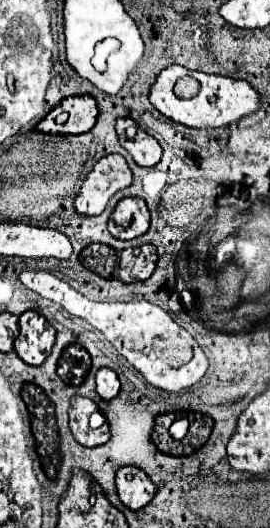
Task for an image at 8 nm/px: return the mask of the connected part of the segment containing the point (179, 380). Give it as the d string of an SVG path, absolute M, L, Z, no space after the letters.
M23 271L21 273L21 281L27 289L39 293L41 297L59 303L65 311L69 311L75 317L81 317L89 323L89 327L99 329L101 337L107 337L107 341L125 357L129 359L129 363L153 385L159 387L163 391L183 391L193 387L195 383L199 383L207 371L207 357L203 353L203 349L197 345L197 341L193 339L193 335L189 331L185 331L181 325L177 325L171 315L167 311L163 311L161 307L149 303L149 300L141 299L140 301L129 301L129 303L95 303L91 299L87 299L85 295L81 295L79 291L75 291L69 283L57 279L55 275L51 275L49 271Z

